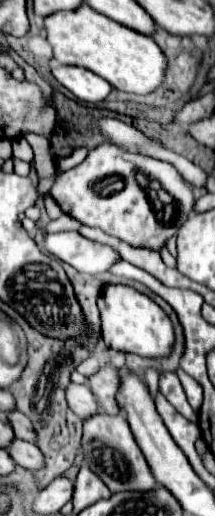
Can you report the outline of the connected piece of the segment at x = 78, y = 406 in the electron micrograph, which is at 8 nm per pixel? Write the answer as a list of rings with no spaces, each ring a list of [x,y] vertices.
[[[71,383],[65,391],[65,397],[67,397],[67,405],[71,407],[71,411],[79,415],[81,419],[87,419],[89,415],[95,415],[99,411],[97,401],[93,399],[93,393],[89,391],[87,385]]]

